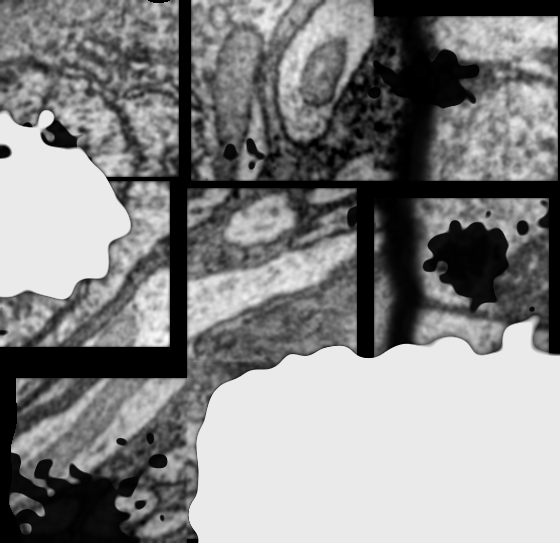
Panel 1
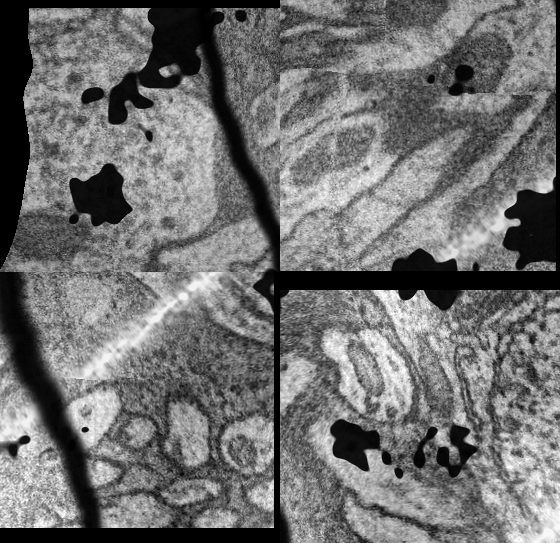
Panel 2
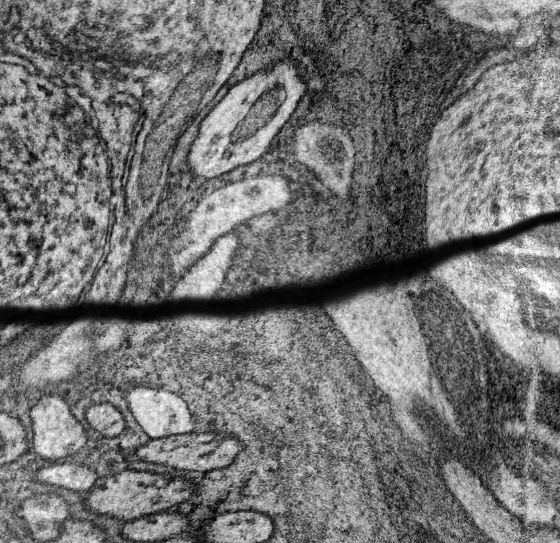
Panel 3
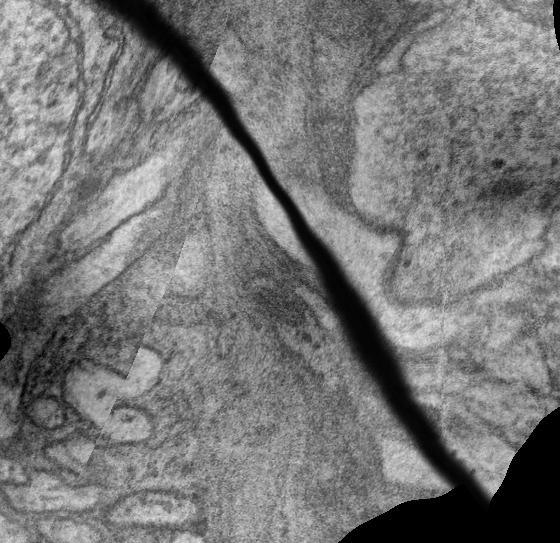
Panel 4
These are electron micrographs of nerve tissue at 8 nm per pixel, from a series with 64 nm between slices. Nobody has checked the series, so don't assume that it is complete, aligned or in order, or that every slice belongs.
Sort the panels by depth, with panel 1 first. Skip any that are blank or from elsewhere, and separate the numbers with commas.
1, 3, 2, 4

